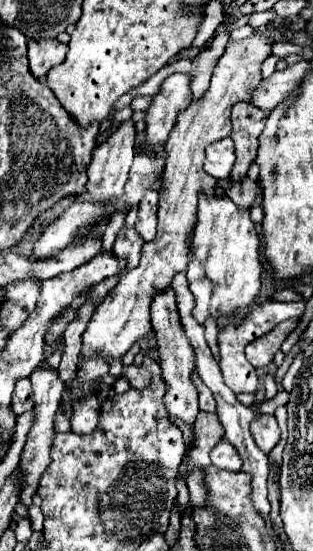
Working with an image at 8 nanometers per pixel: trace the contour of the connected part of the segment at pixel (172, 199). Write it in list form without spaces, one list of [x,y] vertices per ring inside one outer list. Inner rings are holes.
[[[257,27],[253,29],[253,37],[241,41],[229,41],[227,49],[213,71],[211,85],[205,95],[197,101],[191,101],[187,109],[183,109],[177,117],[177,123],[165,143],[165,187],[161,191],[159,203],[159,225],[157,237],[151,243],[143,243],[141,261],[135,269],[121,273],[115,289],[103,299],[97,307],[97,313],[87,325],[83,333],[83,349],[81,363],[77,369],[77,379],[69,383],[71,393],[63,401],[63,407],[71,415],[71,399],[83,399],[97,389],[97,377],[109,373],[109,361],[123,357],[133,343],[149,337],[151,319],[149,305],[157,291],[169,287],[169,279],[173,279],[173,271],[181,271],[185,263],[189,263],[189,233],[197,221],[197,197],[201,191],[215,191],[215,179],[205,175],[203,159],[205,149],[211,141],[225,139],[231,133],[231,107],[239,101],[249,101],[249,91],[261,81],[261,63],[271,55],[271,47],[277,41],[291,41],[291,31],[285,27]]]

